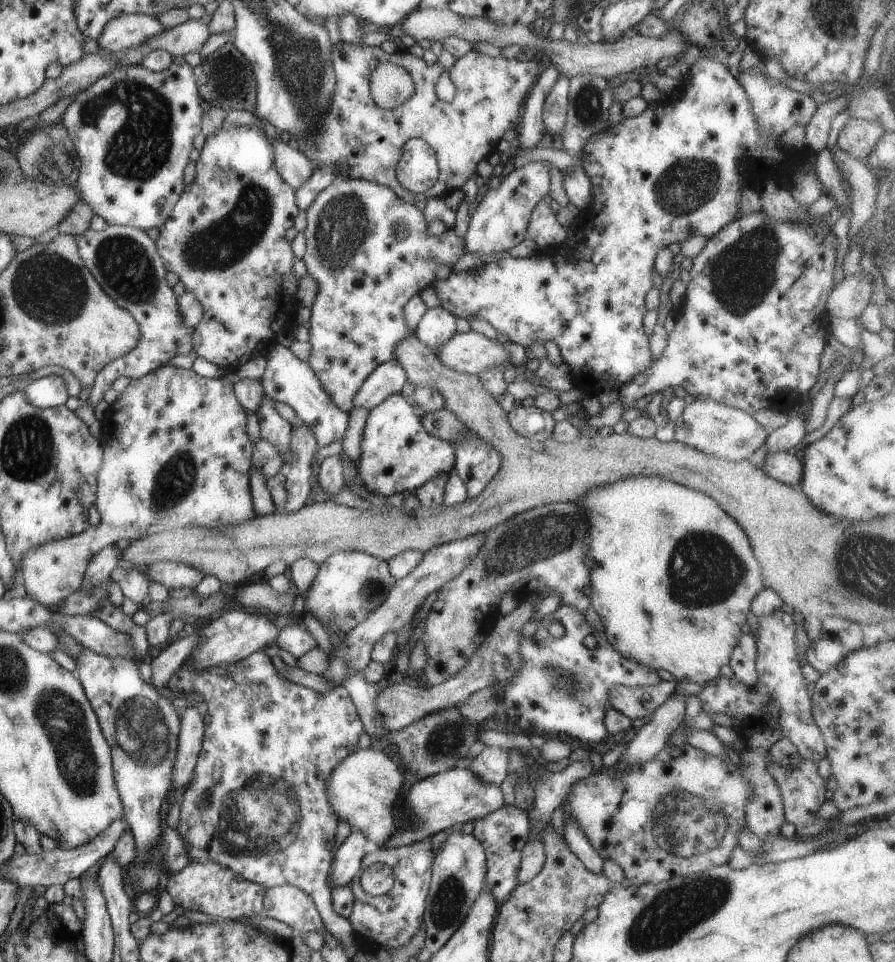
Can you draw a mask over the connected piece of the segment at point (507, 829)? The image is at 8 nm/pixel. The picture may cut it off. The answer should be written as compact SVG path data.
M502 805L498 810L487 814L484 818L476 819L474 823L473 835L480 841L487 858L485 882L500 906L518 885L517 874L521 863L521 850L528 842L529 818L517 807Z

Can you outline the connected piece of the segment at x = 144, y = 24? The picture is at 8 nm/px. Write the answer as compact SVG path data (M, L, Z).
M130 13L109 20L103 28L97 43L102 51L115 53L143 45L166 29L156 17Z

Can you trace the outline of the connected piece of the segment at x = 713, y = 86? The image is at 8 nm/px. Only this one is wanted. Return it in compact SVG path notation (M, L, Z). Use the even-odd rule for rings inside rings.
M705 56L698 58L691 66L690 73L686 80L682 82L682 89L686 98L682 101L674 101L661 99L658 102L653 102L648 105L648 108L637 117L622 119L614 128L593 134L588 138L587 143L584 143L582 159L583 169L589 176L593 197L589 202L588 208L580 212L573 220L573 230L581 235L581 243L577 246L573 255L565 255L560 250L541 250L541 252L533 253L526 257L504 257L495 258L486 265L474 266L463 271L452 271L447 278L435 280L431 286L437 292L438 298L442 306L459 318L472 319L480 318L492 324L497 332L502 332L508 336L512 342L518 342L525 348L531 344L542 344L546 340L552 340L561 350L564 362L570 364L574 368L574 374L582 374L584 382L604 382L610 384L610 388L618 389L622 384L636 378L640 373L643 373L653 361L652 353L648 347L648 336L642 328L642 320L648 312L645 298L648 291L653 287L652 271L655 266L655 258L664 247L670 246L675 242L684 242L694 234L702 234L702 236L713 237L723 226L729 224L738 215L738 202L741 195L741 178L740 170L738 170L740 162L746 164L748 173L745 181L749 187L756 188L760 182L780 182L781 185L788 186L790 177L795 171L795 168L787 171L784 168L784 158L786 156L786 148L780 146L780 137L762 129L759 126L759 121L753 113L751 102L749 101L745 88L738 82L732 71L729 71L726 63L715 62L709 60Z

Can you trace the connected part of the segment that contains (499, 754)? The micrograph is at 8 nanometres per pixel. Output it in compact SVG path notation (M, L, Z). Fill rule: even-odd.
M486 745L465 767L487 783L500 786L509 773L509 752Z

